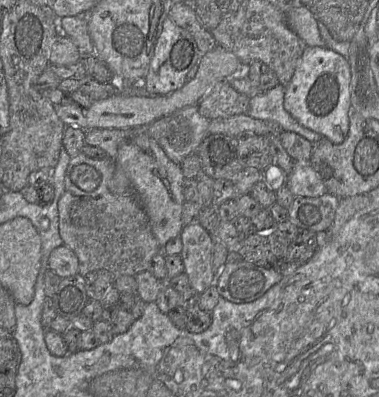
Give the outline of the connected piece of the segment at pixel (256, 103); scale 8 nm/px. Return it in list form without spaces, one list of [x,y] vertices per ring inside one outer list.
[[[278,84],[272,89],[260,92],[250,99],[247,114],[253,118],[276,123],[281,131],[295,132],[312,144],[319,142],[322,136],[294,119],[284,107],[286,87]]]

